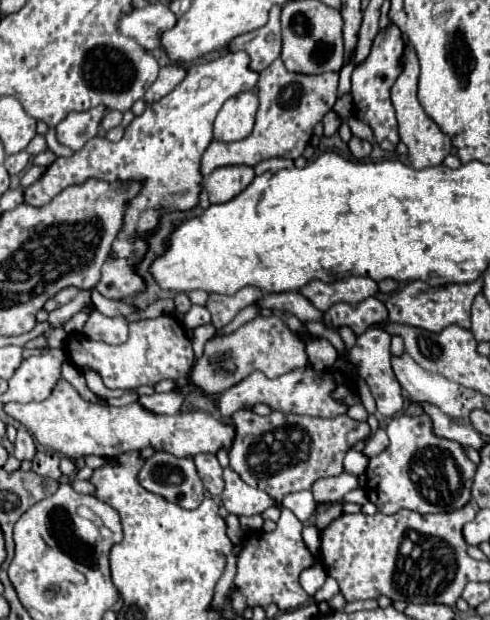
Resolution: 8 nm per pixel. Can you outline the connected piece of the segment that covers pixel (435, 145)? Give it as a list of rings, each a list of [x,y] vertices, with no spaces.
[[[410,44],[404,46],[400,66],[402,66],[402,72],[400,72],[400,76],[396,78],[396,82],[390,90],[392,92],[392,104],[396,108],[400,138],[408,146],[408,156],[410,156],[410,162],[412,162],[414,168],[422,170],[422,168],[438,166],[450,154],[452,144],[450,144],[450,138],[438,128],[438,124],[432,118],[426,116],[426,112],[422,110],[422,106],[416,98],[416,80],[418,80],[418,74],[420,74],[420,66],[418,66],[418,60],[416,60],[416,52]]]

